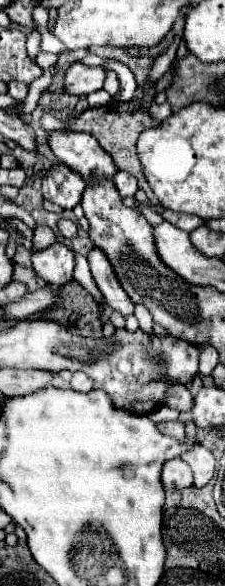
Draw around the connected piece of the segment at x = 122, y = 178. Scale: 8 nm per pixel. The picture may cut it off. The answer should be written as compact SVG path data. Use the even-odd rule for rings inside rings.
M119 171L119 173L113 177L113 183L115 183L117 191L121 193L121 197L135 195L135 191L137 191L137 179L135 179L131 173Z

